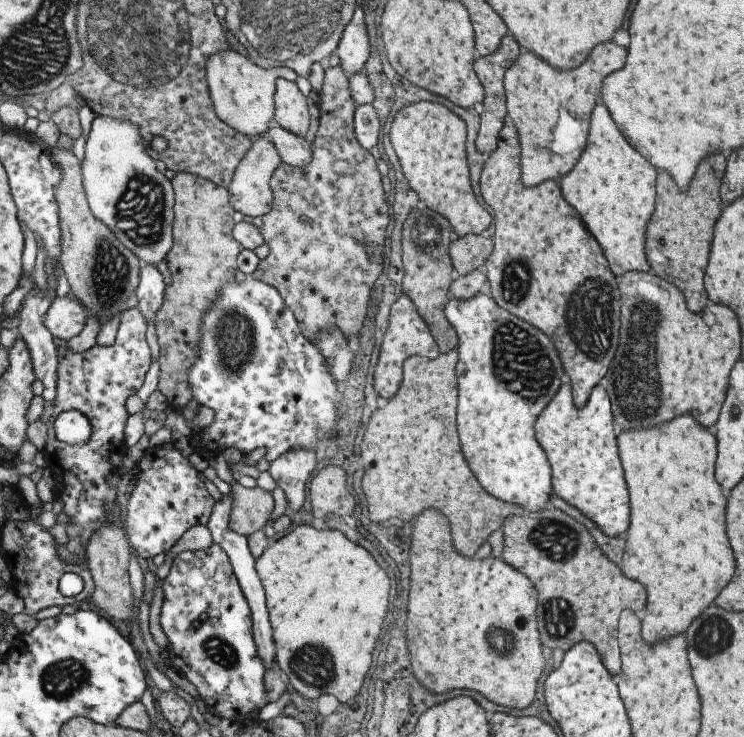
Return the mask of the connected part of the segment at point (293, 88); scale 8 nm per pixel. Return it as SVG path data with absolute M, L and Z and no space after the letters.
M277 78L273 94L272 118L287 132L303 138L309 126L307 102L293 80Z

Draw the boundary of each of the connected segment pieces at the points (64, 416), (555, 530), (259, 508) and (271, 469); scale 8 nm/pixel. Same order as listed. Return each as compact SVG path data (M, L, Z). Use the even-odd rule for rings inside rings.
M78 410L61 412L54 418L52 427L57 441L69 445L85 444L91 434L89 421Z
M559 509L508 516L502 525L501 559L524 574L536 590L535 618L541 646L567 652L577 640L591 642L609 676L615 676L619 672L617 616L623 608L633 612L643 608L643 586L627 580L621 570L601 554L585 526Z
M237 481L230 484L231 512L229 512L229 530L238 535L249 536L263 529L273 509L270 492L259 487L245 488Z
M287 450L269 463L267 471L285 494L286 514L292 516L305 500L305 484L315 468L315 450Z

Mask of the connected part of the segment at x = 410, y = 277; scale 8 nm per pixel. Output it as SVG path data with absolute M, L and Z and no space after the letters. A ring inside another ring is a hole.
M423 208L411 210L403 222L401 232L401 262L403 277L401 280L402 293L414 304L417 314L425 321L432 334L439 353L445 354L456 348L456 332L448 323L443 307L448 301L448 290L451 286L452 264L448 256L449 244L454 235L452 228L437 212Z

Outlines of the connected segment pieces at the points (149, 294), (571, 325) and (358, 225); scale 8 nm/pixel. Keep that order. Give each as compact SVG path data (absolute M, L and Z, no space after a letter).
M155 265L140 268L137 288L134 290L135 298L137 298L135 308L141 312L145 322L155 318L155 314L163 302L165 286L161 274L155 270Z
M504 124L501 130L497 133L496 147L493 152L490 152L489 158L485 164L483 164L483 170L479 177L479 192L481 193L481 198L483 202L493 210L493 250L489 254L489 258L485 260L485 268L487 272L484 273L487 282L489 282L489 294L491 298L495 300L497 306L505 308L507 312L511 312L513 316L519 316L521 320L529 322L531 326L539 328L543 334L549 336L549 340L553 342L553 346L557 348L557 354L561 358L561 364L563 364L563 370L565 374L569 376L571 380L571 392L573 392L572 402L577 408L585 406L587 398L589 398L589 390L605 376L613 356L615 356L615 350L617 350L618 336L619 336L619 325L620 325L620 310L619 310L619 292L617 292L617 279L614 274L609 270L609 266L597 242L593 240L591 234L587 234L587 230L583 228L579 216L575 214L575 210L561 198L559 194L559 186L549 180L549 182L541 182L537 186L532 186L531 188L525 188L521 184L520 179L517 182L509 182L509 142L518 142L518 134L516 128L511 126L511 124Z
M324 65L323 69L311 160L302 167L281 163L271 174L271 210L261 216L258 228L269 251L265 258L258 259L252 272L255 280L272 286L280 294L285 306L293 313L297 328L312 345L323 330L337 328L347 339L359 332L370 300L370 289L383 268L385 228L389 224L389 208L383 200L375 159L355 140L352 118L356 105L349 94L348 78L343 75L341 67Z

